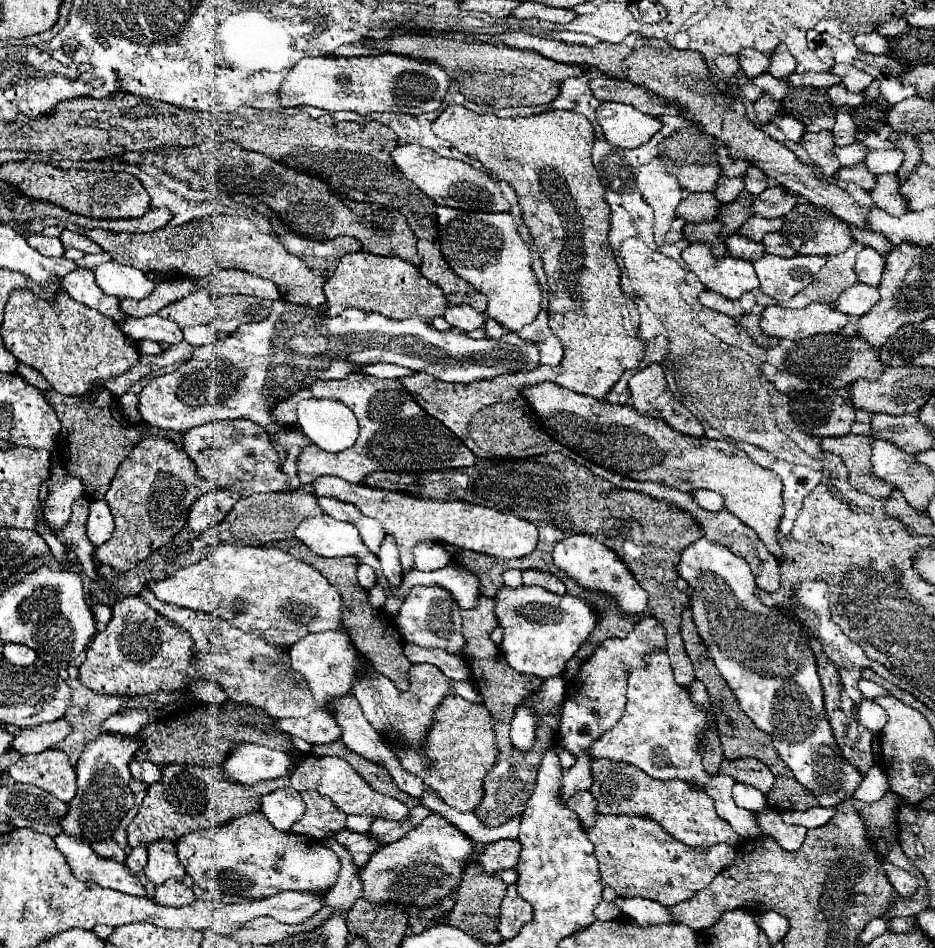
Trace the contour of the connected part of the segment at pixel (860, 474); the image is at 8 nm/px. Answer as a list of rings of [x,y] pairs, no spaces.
[[[845,434],[839,438],[825,438],[821,448],[825,452],[837,454],[847,470],[849,470],[849,484],[861,492],[869,492],[869,496],[889,498],[893,492],[891,484],[883,484],[881,478],[873,474],[871,468],[871,438],[869,436],[855,436]]]

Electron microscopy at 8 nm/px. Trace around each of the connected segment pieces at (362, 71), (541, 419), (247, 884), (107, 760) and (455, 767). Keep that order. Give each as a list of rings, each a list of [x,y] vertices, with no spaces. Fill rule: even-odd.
[[[377,54],[357,58],[303,58],[283,80],[279,104],[281,108],[315,106],[327,112],[351,110],[363,116],[373,112],[425,114],[441,106],[449,84],[451,82],[443,68],[435,68],[435,64],[421,64],[419,60],[405,60],[403,56]]]
[[[553,382],[531,384],[523,388],[523,396],[535,412],[537,422],[553,440],[601,468],[633,480],[661,480],[683,492],[699,488],[719,492],[725,498],[725,508],[743,524],[751,526],[767,550],[781,562],[783,550],[777,542],[777,528],[783,516],[781,478],[755,464],[735,444],[681,434],[659,418],[639,414],[633,406],[609,404],[607,400],[577,394]]]
[[[261,812],[243,814],[223,826],[181,836],[177,842],[177,856],[197,886],[245,898],[269,898],[285,890],[329,890],[339,872],[337,856],[319,840],[293,832],[279,832]]]
[[[101,734],[85,746],[75,764],[77,796],[69,802],[69,816],[65,816],[65,834],[81,836],[89,842],[113,836],[115,826],[133,808],[133,792],[129,790],[129,760],[139,748],[139,734]]]
[[[449,692],[437,706],[435,722],[423,742],[425,752],[415,752],[415,748],[411,748],[411,744],[401,738],[381,738],[393,750],[405,772],[421,778],[427,788],[433,788],[451,808],[459,812],[473,812],[477,808],[483,798],[485,774],[491,770],[499,756],[491,712],[481,704],[463,700],[455,692]],[[427,762],[431,766],[427,766]]]

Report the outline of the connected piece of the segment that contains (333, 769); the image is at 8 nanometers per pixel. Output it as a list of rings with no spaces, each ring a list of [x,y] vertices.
[[[307,756],[303,758],[293,774],[291,774],[291,786],[299,792],[301,788],[305,790],[317,790],[319,794],[327,796],[333,800],[333,804],[343,810],[345,814],[369,814],[369,816],[377,816],[377,818],[387,818],[387,820],[403,820],[407,816],[407,806],[395,798],[383,796],[377,790],[373,790],[355,770],[353,766],[349,766],[345,760],[341,758],[313,758]]]

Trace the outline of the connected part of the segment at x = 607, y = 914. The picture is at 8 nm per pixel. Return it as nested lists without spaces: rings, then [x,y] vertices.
[[[601,900],[601,902],[597,904],[597,908],[595,908],[595,918],[597,918],[597,920],[613,920],[613,918],[617,918],[619,914],[621,914],[621,910],[617,908],[617,904],[607,902],[607,900]]]

